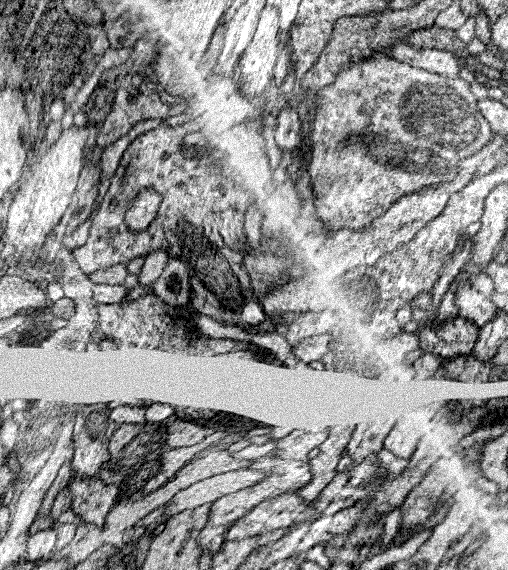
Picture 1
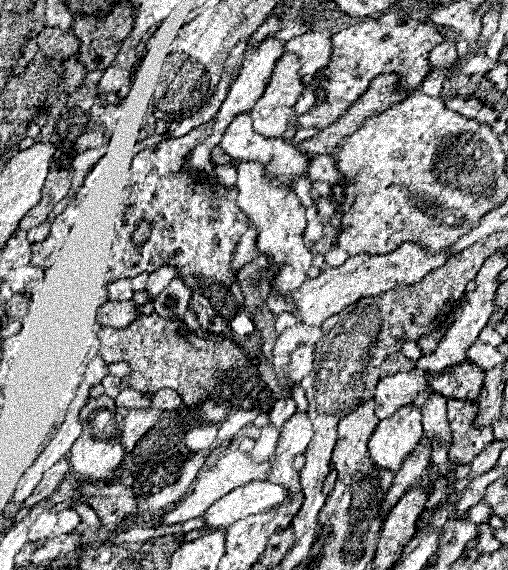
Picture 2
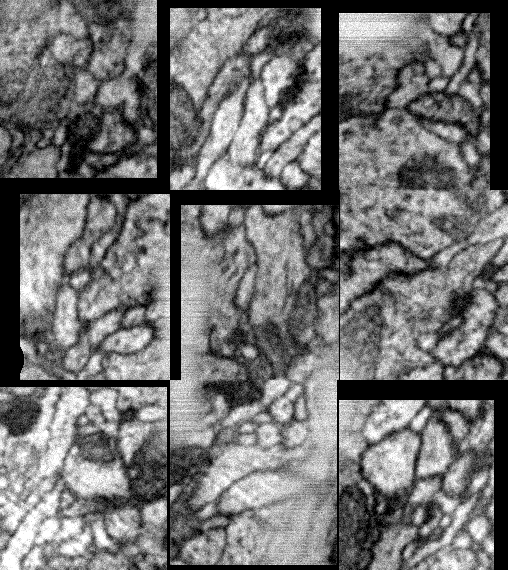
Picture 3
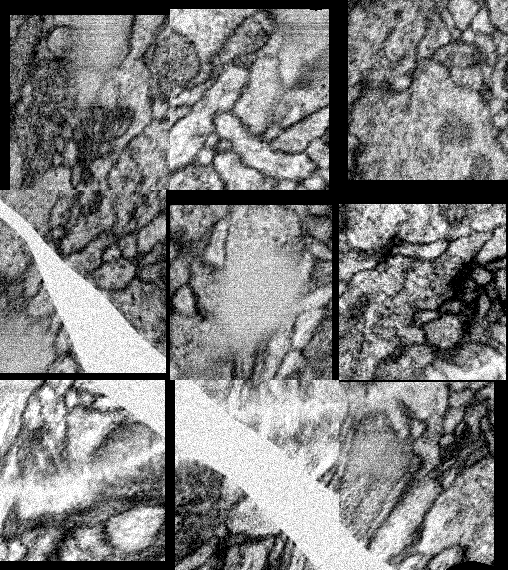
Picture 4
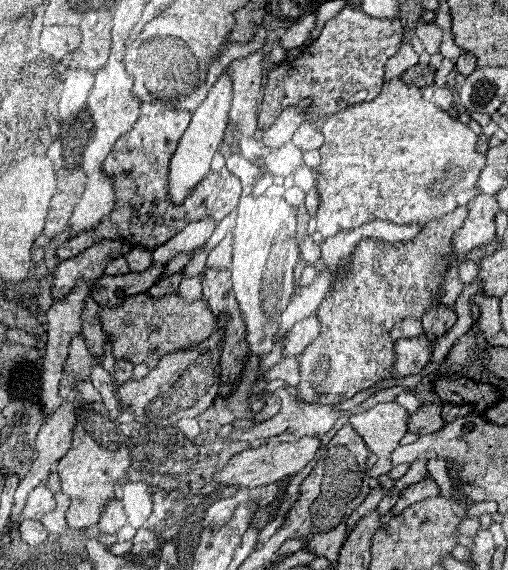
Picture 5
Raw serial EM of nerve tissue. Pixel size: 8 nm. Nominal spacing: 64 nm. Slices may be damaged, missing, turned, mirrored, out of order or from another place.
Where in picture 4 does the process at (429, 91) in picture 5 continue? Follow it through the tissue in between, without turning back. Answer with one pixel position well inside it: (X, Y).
(472, 77)

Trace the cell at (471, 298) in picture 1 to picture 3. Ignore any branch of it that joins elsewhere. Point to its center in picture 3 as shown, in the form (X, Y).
(505, 347)

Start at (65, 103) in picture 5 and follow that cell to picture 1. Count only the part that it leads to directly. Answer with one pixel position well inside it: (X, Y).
(97, 37)

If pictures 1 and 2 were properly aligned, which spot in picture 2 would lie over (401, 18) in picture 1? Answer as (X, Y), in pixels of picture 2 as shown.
(442, 66)

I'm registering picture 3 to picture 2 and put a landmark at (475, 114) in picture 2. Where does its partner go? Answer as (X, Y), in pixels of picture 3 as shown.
(441, 131)

